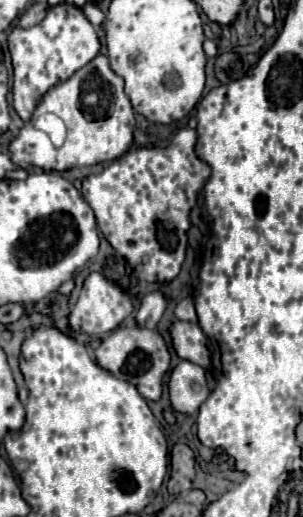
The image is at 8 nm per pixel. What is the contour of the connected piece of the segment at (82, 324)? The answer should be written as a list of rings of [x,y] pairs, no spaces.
[[[92,272],[84,280],[84,286],[80,290],[80,296],[78,296],[78,302],[70,310],[68,326],[70,326],[70,330],[74,330],[78,334],[90,334],[90,336],[92,334],[108,334],[114,328],[118,328],[122,324],[122,320],[126,320],[132,314],[132,310],[134,310],[132,298],[126,292],[122,292],[120,286],[110,282],[104,274]]]

